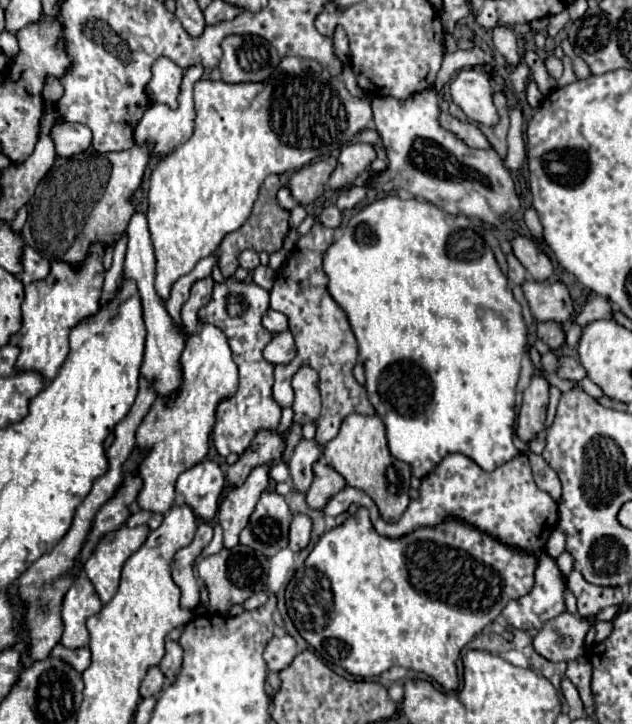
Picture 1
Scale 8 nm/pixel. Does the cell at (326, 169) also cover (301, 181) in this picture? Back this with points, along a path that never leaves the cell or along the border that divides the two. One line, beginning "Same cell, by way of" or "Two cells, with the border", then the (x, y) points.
Same cell, by way of (313, 174)

